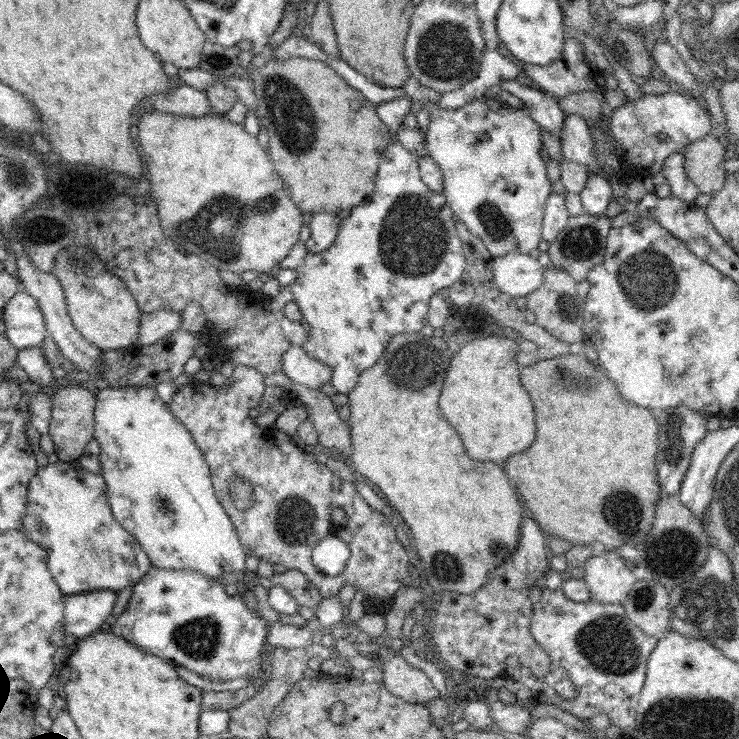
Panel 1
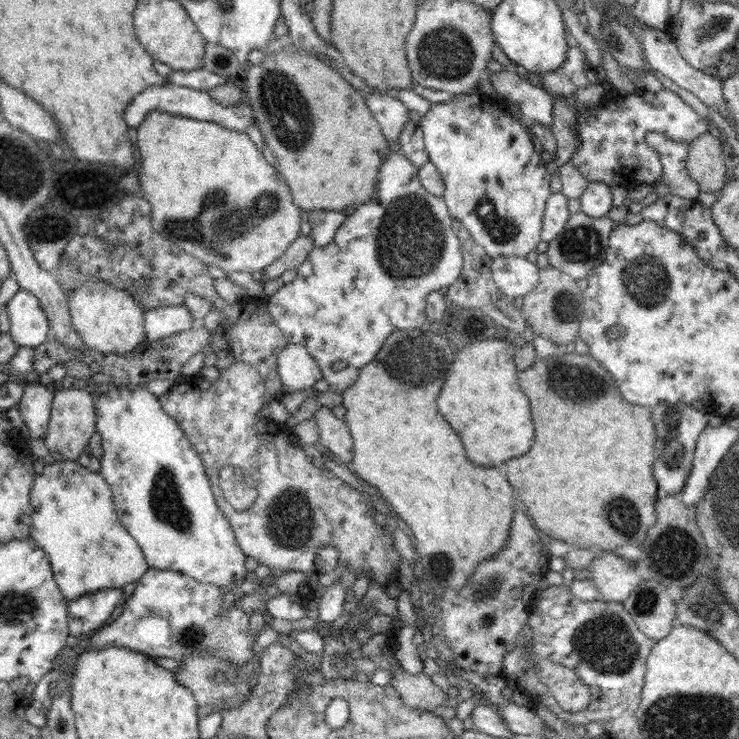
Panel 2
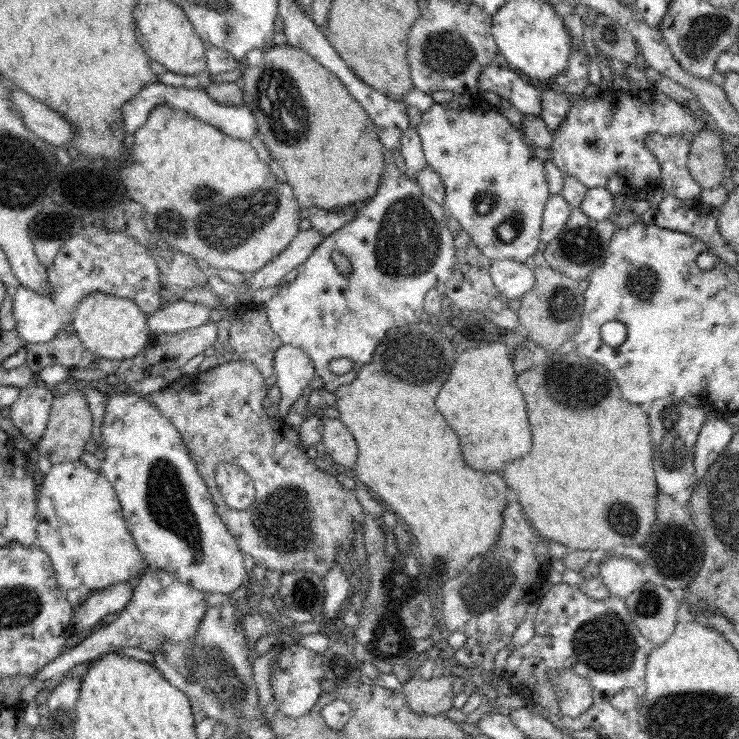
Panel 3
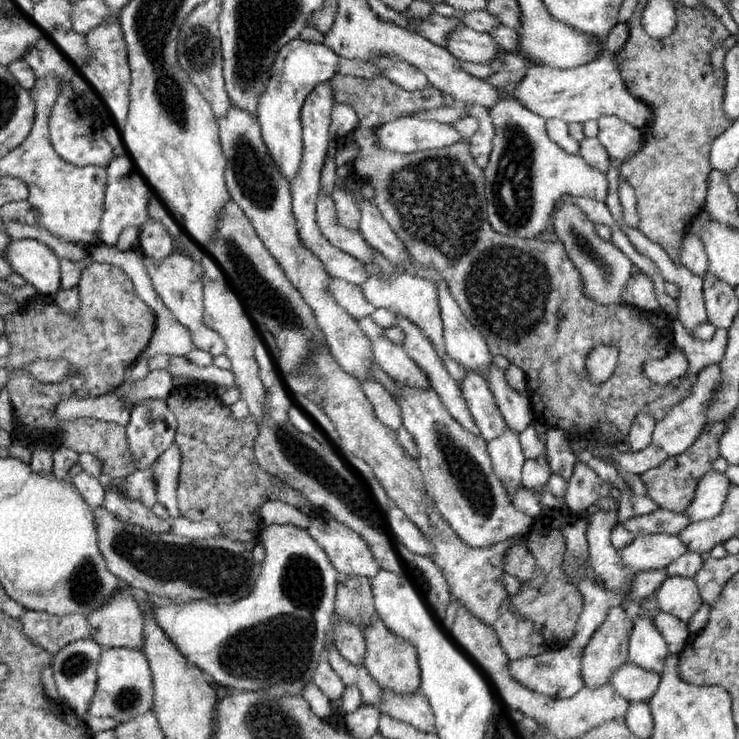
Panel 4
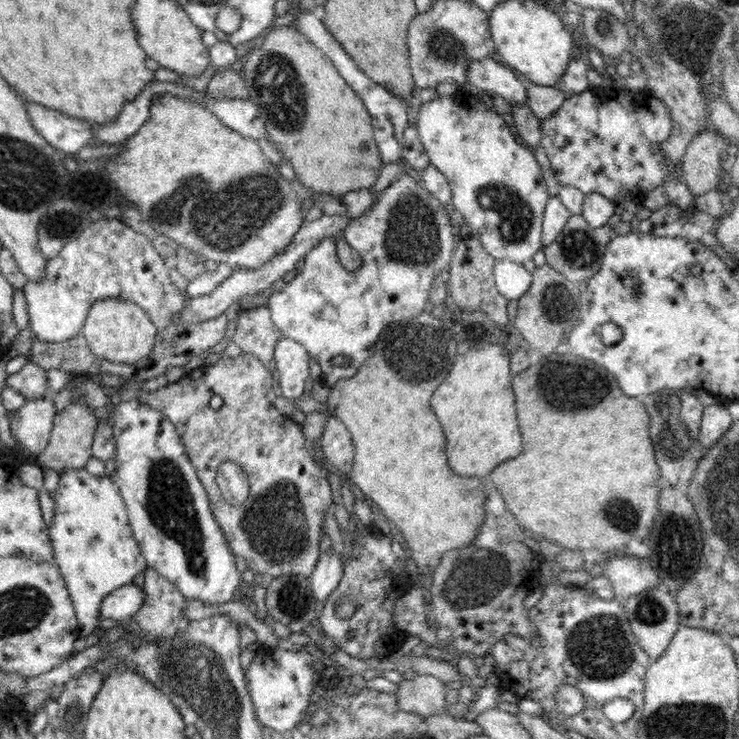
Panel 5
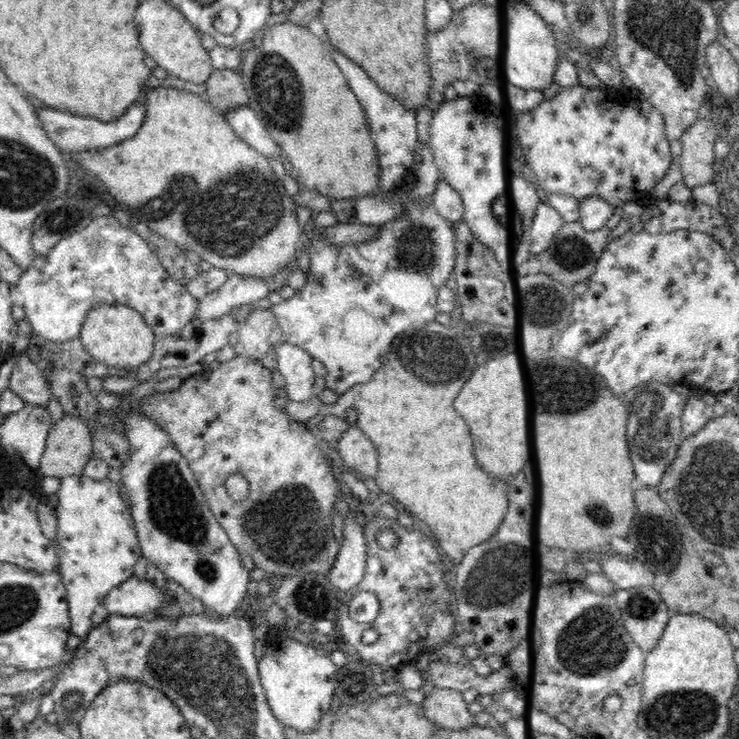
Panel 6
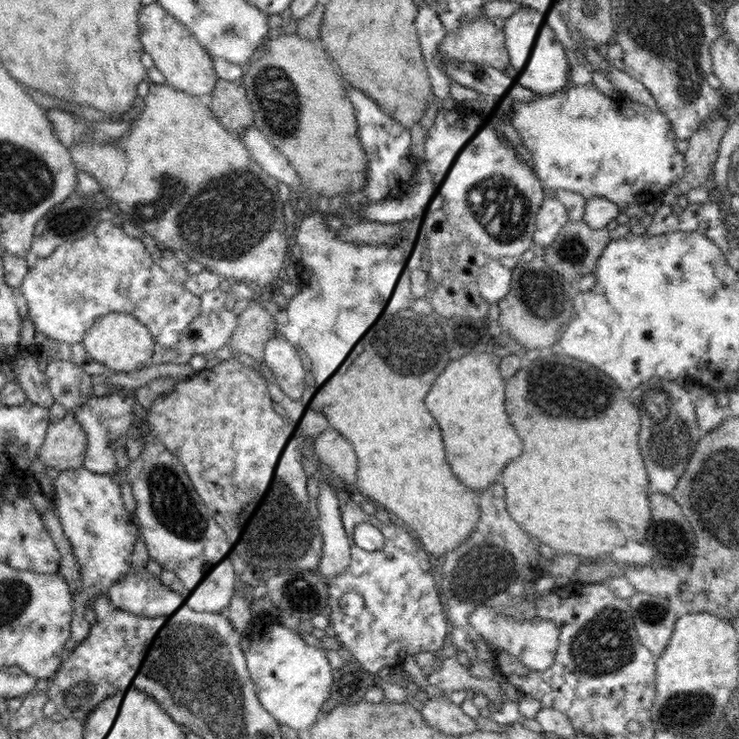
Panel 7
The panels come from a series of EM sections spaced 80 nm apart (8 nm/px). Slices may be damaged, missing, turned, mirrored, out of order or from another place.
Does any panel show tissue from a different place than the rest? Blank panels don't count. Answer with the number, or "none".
4

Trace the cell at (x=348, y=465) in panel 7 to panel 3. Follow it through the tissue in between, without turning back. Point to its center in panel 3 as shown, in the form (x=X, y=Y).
(x=338, y=442)

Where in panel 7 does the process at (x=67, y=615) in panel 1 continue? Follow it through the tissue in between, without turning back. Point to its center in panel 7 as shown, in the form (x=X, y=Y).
(x=138, y=592)

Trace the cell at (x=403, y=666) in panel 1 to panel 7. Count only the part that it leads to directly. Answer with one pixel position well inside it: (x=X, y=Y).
(x=443, y=715)

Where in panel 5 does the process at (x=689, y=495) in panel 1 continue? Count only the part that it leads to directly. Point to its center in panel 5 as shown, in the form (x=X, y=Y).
(x=717, y=419)

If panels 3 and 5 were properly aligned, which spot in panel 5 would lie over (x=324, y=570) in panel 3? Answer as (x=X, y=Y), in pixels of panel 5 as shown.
(x=313, y=572)

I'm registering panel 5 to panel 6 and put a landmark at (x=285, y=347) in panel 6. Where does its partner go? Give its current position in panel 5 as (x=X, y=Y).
(x=278, y=339)

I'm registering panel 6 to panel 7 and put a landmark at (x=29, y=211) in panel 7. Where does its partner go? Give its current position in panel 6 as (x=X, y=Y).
(x=27, y=208)

